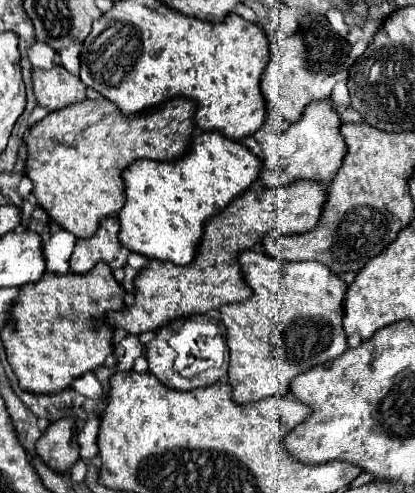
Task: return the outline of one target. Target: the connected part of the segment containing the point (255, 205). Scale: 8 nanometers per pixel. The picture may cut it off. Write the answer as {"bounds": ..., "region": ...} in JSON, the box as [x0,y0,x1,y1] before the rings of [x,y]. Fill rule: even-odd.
{"bounds":[111,180,327,334],"region":[[[299,180],[297,184],[289,184],[289,188],[247,190],[207,222],[201,248],[195,256],[197,260],[193,260],[189,266],[149,260],[135,280],[135,304],[111,314],[111,324],[129,334],[143,334],[177,318],[205,314],[225,304],[237,304],[251,298],[253,290],[241,278],[239,252],[251,250],[267,232],[273,230],[281,230],[281,234],[289,236],[313,230],[319,224],[325,200],[327,186],[319,180]]]}

